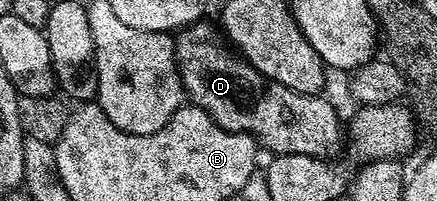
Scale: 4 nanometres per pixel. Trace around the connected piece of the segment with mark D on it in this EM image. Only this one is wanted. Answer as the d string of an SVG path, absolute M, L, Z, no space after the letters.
M206 23L181 29L174 42L182 87L193 107L204 109L224 130L254 137L274 156L304 154L330 158L341 144L343 147L344 120L325 100L325 95L302 96L280 82L268 79L238 55L215 25L214 29Z

